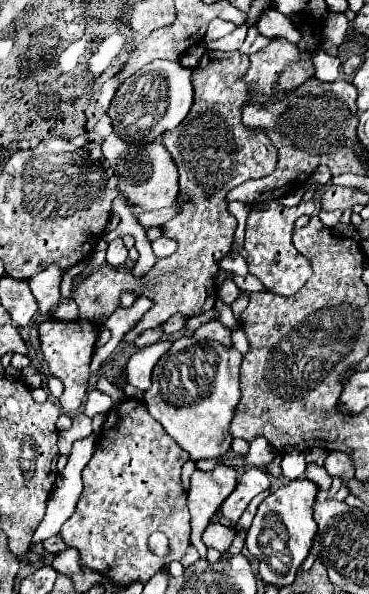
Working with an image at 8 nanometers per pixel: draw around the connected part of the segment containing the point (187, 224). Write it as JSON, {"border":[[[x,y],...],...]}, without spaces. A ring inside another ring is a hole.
{"border":[[[208,50],[200,57],[198,65],[194,67],[194,75],[192,75],[194,103],[192,103],[190,115],[186,115],[186,119],[174,131],[166,131],[166,135],[160,135],[164,147],[170,151],[170,155],[180,171],[180,191],[176,197],[176,205],[180,207],[180,211],[176,217],[172,217],[168,223],[162,225],[162,235],[172,237],[178,243],[178,249],[168,259],[158,259],[156,265],[144,277],[132,277],[132,273],[116,271],[108,265],[92,271],[78,285],[74,285],[74,291],[72,291],[74,293],[72,299],[76,301],[76,305],[80,309],[80,319],[104,323],[118,307],[118,297],[122,291],[136,291],[138,295],[152,297],[154,307],[150,311],[146,311],[144,317],[138,321],[138,325],[132,331],[128,331],[124,337],[126,343],[132,343],[142,331],[160,327],[174,313],[184,313],[186,317],[194,317],[194,315],[200,315],[214,307],[214,303],[218,299],[218,295],[216,295],[218,289],[216,289],[212,275],[216,271],[220,271],[218,263],[230,251],[234,231],[236,231],[236,217],[230,215],[226,209],[228,207],[226,195],[232,187],[236,187],[248,179],[258,179],[258,177],[270,175],[276,169],[276,161],[278,161],[278,149],[268,139],[266,131],[246,129],[246,125],[240,123],[242,107],[252,99],[250,89],[244,83],[246,71],[248,71],[248,55],[242,55],[240,51],[230,53]]]}

